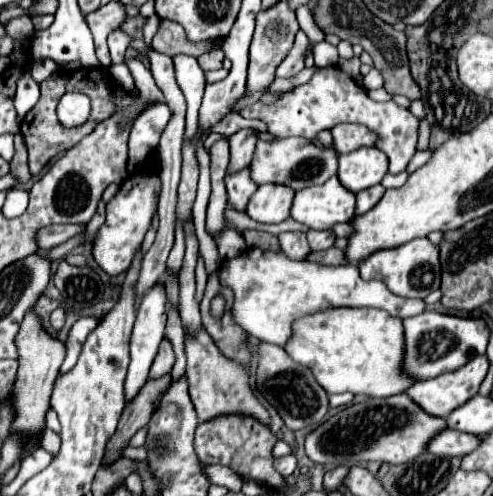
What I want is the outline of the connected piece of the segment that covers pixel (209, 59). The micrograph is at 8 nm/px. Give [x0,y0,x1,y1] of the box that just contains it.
[198,48,224,70]

